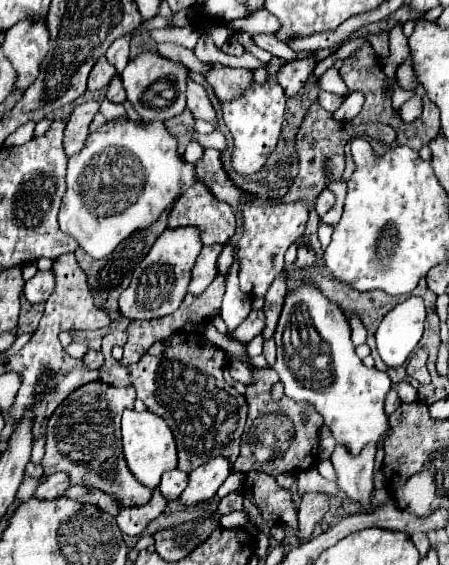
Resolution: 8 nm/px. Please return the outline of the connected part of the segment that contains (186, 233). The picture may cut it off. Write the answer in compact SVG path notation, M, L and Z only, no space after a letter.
M182 226L178 230L166 228L150 248L150 254L134 270L130 286L120 296L120 312L130 320L162 318L178 310L192 278L192 266L202 250L200 230L196 226Z

